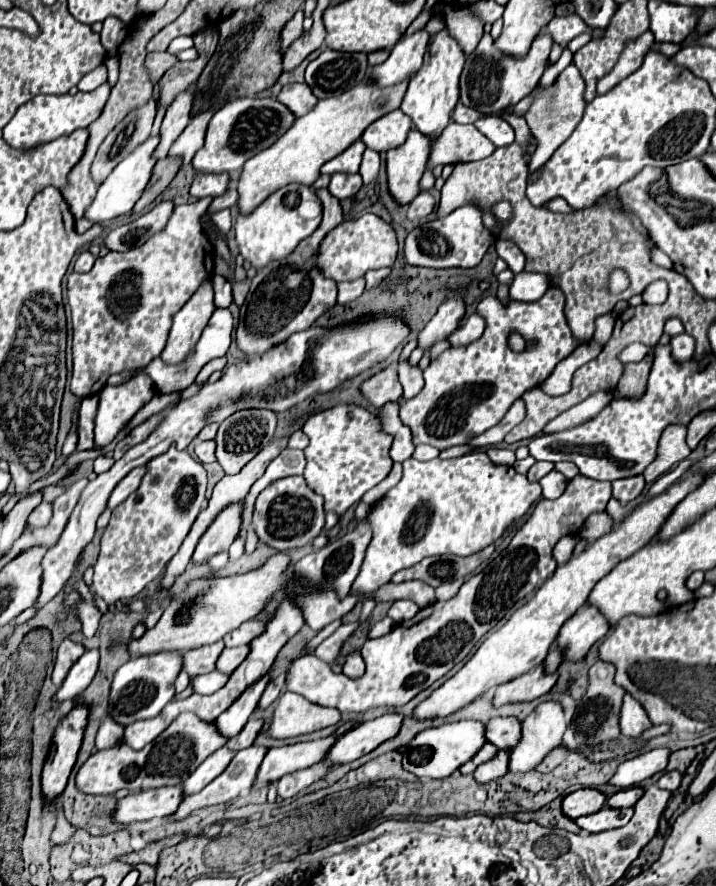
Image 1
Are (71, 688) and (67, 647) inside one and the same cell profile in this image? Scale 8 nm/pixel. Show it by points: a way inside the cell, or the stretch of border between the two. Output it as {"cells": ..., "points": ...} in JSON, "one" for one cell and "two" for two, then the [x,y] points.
{"cells":"two","points":[[59,688],[66,680],[74,663],[87,650]]}

